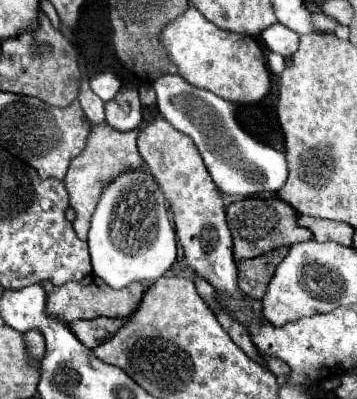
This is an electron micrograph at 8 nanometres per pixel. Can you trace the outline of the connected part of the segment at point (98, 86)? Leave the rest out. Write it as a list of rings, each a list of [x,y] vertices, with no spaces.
[[[100,71],[100,73],[92,73],[90,75],[90,87],[102,101],[110,101],[120,91],[122,83],[120,83],[116,73]]]

